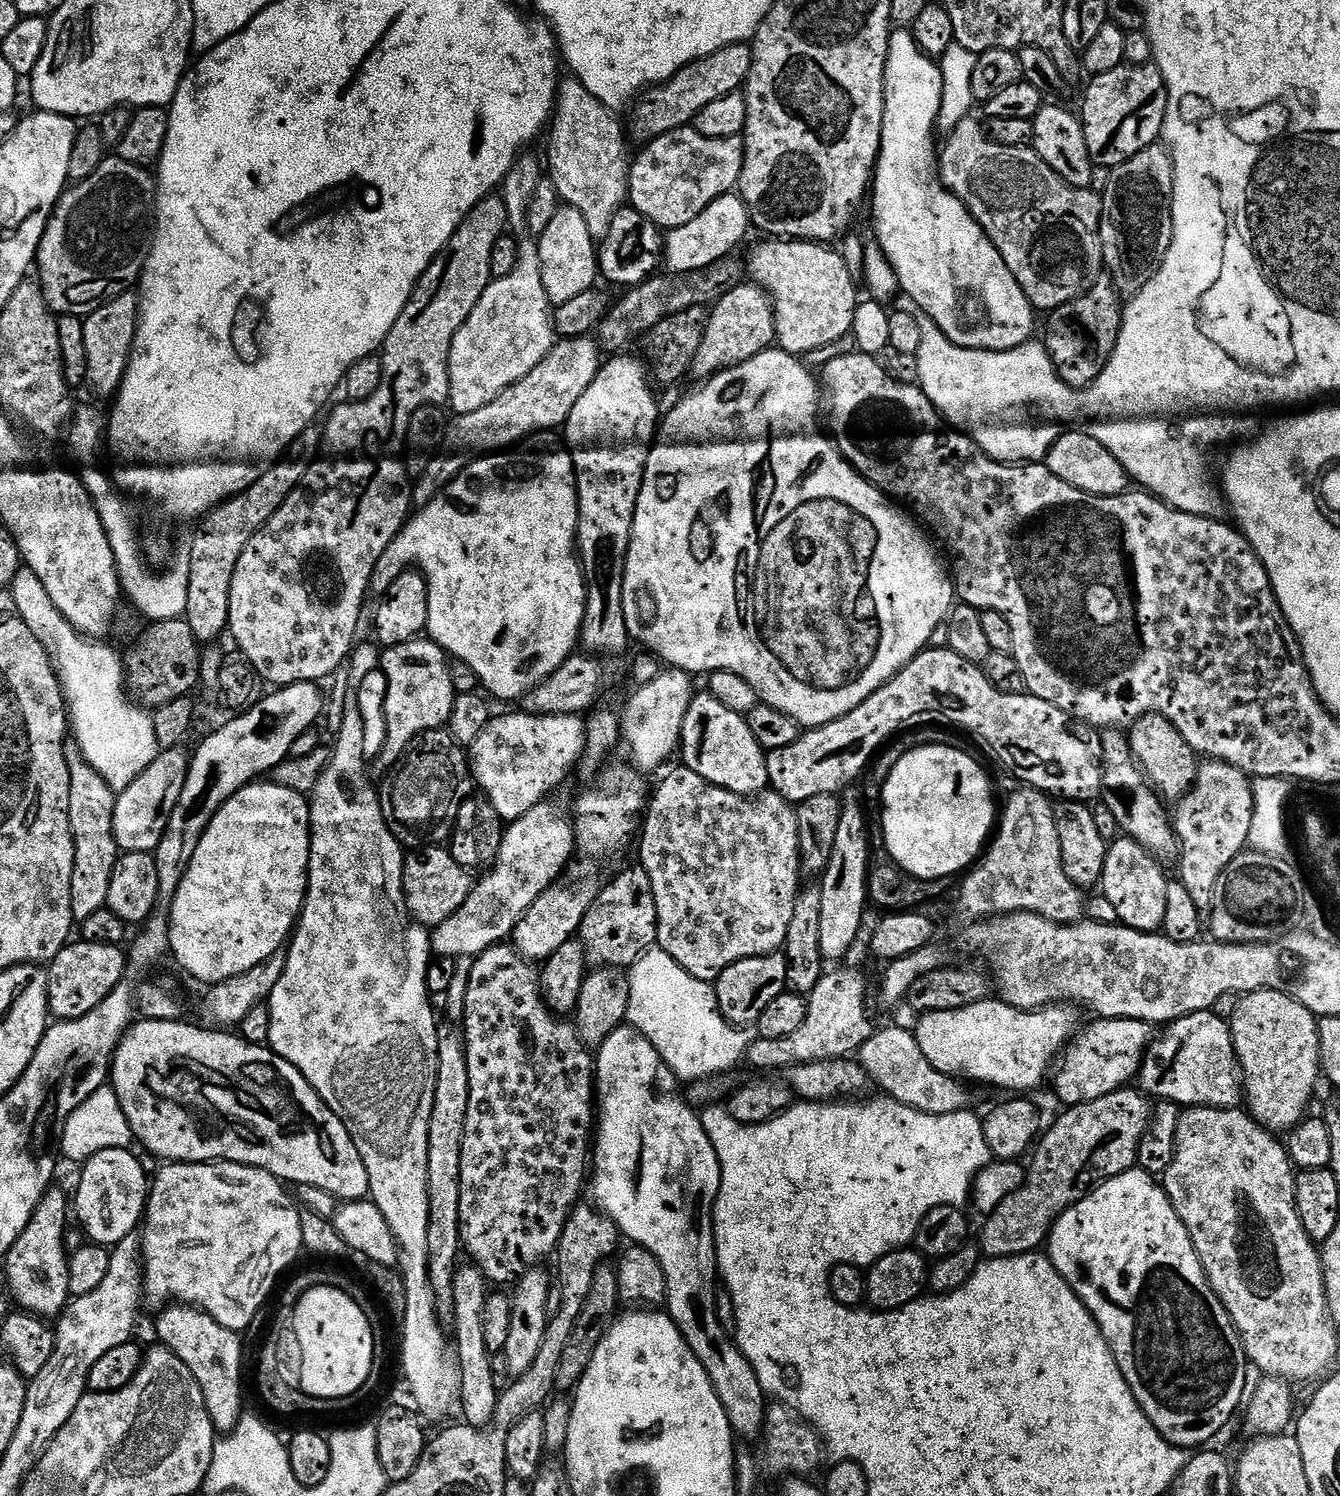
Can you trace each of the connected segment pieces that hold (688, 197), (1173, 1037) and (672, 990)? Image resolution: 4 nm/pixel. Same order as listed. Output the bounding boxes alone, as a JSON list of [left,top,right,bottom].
[[628,126,744,230],[1138,1011,1242,1108],[627,946,737,1081]]

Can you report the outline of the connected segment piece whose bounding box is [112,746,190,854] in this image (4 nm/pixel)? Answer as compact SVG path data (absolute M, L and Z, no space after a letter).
M180 746L163 749L163 751L153 758L150 766L146 766L146 770L138 773L134 778L134 782L130 782L130 786L126 786L123 792L117 795L116 805L112 810L112 836L116 839L116 847L121 853L155 853L158 842L164 833L164 825L168 823L170 805L179 794L180 788L184 784L184 776L188 772L190 756L187 751L184 753L182 749L183 747Z

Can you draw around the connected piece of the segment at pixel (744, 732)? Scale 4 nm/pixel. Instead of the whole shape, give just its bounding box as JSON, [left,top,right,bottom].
[678,694,768,797]

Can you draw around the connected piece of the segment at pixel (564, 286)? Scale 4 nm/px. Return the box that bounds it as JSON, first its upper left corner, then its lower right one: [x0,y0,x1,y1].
[538,206,598,306]

